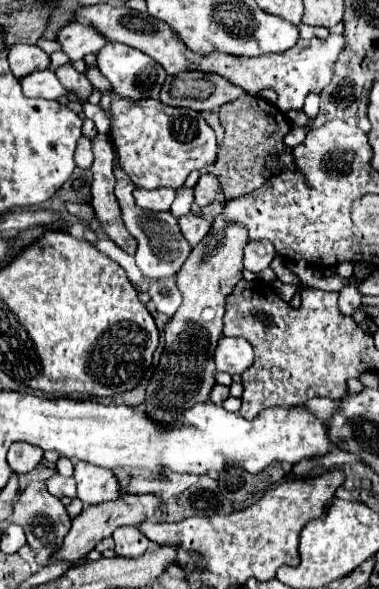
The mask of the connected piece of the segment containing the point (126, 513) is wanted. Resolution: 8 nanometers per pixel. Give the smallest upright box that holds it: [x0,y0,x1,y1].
[57,494,161,562]

